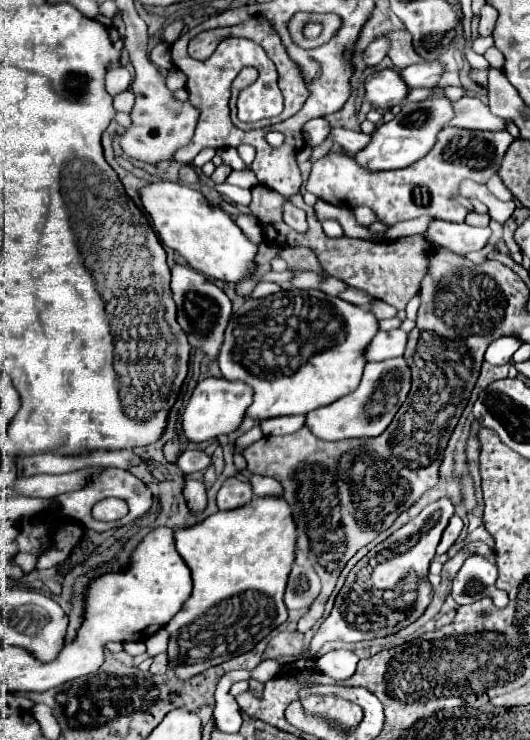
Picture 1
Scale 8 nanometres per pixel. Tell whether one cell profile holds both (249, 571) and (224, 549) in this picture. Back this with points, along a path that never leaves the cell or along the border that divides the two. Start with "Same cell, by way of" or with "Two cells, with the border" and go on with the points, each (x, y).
Same cell, by way of (227, 570)

